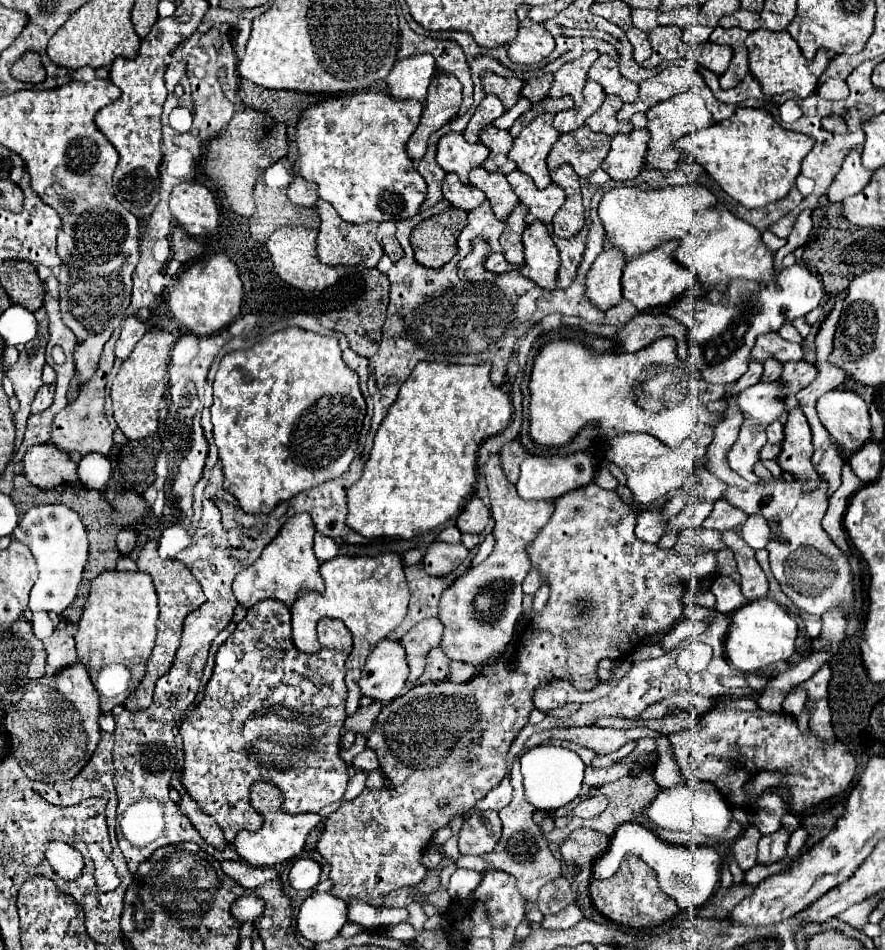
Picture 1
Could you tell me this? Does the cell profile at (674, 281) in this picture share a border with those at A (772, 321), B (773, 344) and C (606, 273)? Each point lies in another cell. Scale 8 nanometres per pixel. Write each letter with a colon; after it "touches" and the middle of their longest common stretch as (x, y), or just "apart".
A: touches (673, 302)
B: apart
C: touches (621, 280)

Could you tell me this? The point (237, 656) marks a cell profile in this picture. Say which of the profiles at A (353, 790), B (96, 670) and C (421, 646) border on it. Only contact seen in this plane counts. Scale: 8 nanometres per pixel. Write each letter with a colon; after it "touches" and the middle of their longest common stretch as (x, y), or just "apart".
A: touches (345, 790)
B: apart
C: apart

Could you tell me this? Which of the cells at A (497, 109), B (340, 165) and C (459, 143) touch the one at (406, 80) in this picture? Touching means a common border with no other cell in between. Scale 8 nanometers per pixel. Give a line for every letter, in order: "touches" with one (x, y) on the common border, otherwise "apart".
A: apart
B: touches (405, 98)
C: apart

